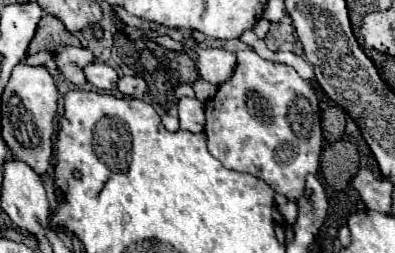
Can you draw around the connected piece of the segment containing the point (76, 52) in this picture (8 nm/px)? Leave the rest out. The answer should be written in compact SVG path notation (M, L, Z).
M61 46L55 54L55 62L59 72L71 80L75 86L85 86L85 74L83 68L93 62L93 54L87 48L77 48L77 46Z

